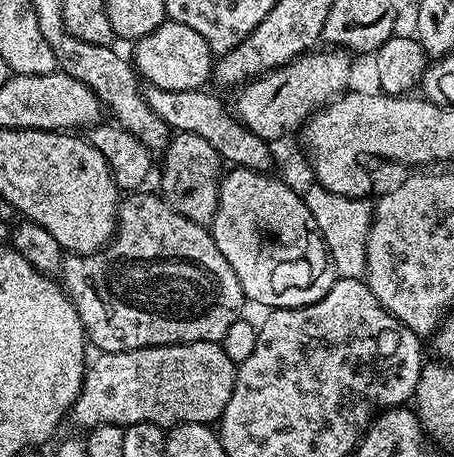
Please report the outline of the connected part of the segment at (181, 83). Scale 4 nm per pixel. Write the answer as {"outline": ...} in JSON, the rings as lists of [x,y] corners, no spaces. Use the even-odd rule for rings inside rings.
{"outline":[[[164,20],[153,34],[143,36],[134,41],[135,56],[133,67],[140,77],[152,88],[161,90],[189,90],[190,88],[202,89],[206,80],[213,76],[213,53],[209,42],[197,34],[197,30],[189,30],[181,22]]]}

